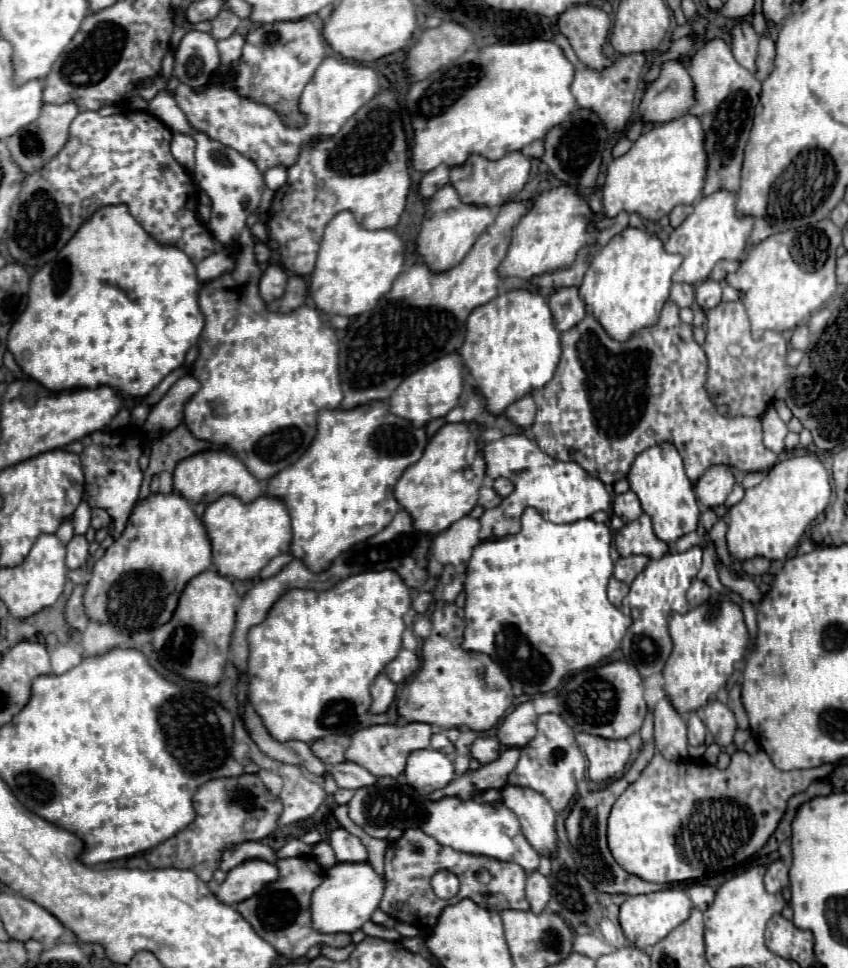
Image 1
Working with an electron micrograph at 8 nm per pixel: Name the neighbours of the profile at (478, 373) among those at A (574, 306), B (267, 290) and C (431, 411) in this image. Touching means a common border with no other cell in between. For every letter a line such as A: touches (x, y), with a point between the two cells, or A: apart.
A: touches (552, 317)
B: apart
C: touches (460, 359)

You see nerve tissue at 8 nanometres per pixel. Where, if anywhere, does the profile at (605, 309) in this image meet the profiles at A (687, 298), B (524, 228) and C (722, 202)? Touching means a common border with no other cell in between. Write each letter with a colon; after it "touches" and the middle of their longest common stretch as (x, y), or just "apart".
A: touches (669, 290)
B: touches (614, 237)
C: touches (672, 253)

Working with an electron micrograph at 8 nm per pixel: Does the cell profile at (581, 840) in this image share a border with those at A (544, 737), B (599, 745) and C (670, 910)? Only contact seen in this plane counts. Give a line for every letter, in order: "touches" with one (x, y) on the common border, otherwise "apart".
A: touches (572, 803)
B: touches (621, 776)
C: touches (639, 894)

